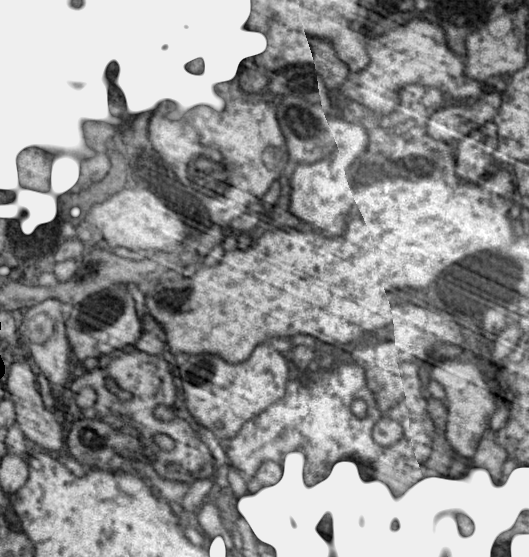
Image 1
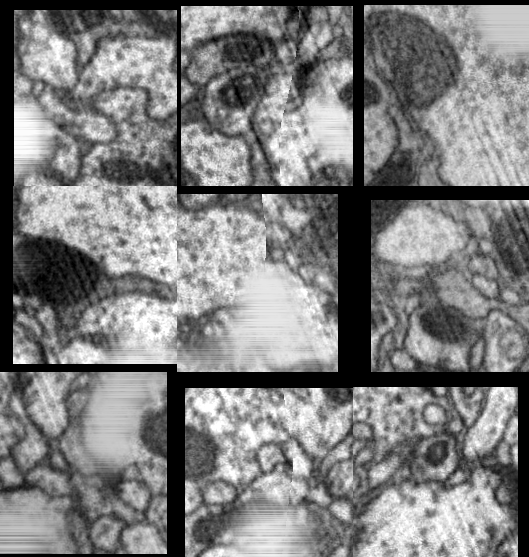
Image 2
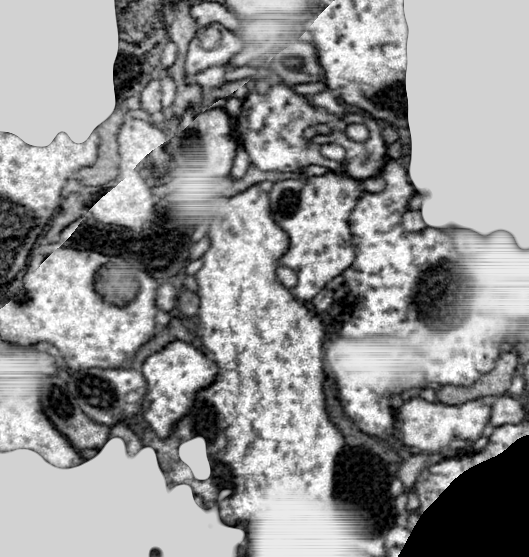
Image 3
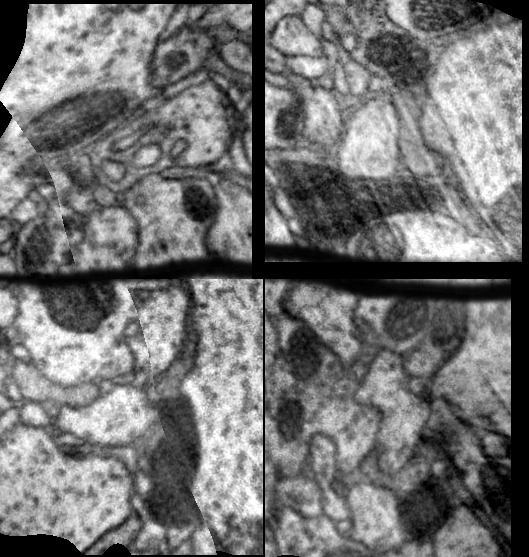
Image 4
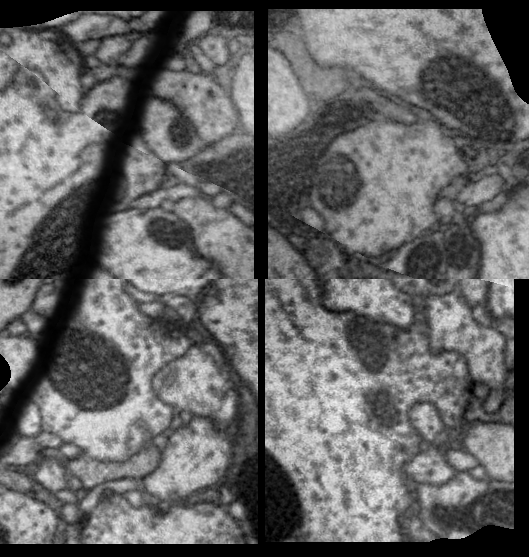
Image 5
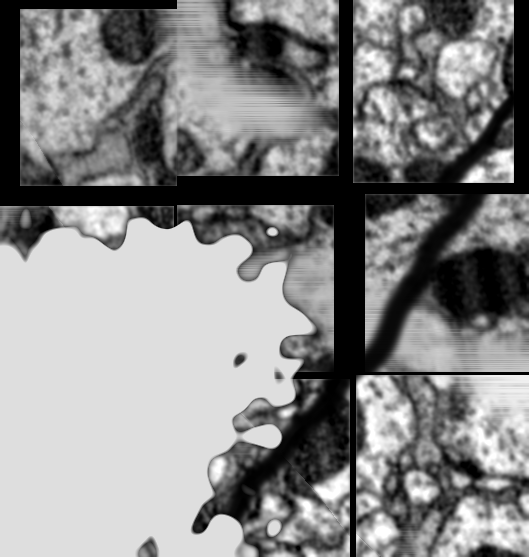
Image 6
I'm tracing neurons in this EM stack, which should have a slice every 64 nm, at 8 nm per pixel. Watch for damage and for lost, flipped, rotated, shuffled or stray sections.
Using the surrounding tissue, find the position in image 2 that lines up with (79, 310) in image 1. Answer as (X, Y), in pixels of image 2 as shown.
(470, 327)

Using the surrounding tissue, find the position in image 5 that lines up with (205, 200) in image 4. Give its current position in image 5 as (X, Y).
(168, 225)

